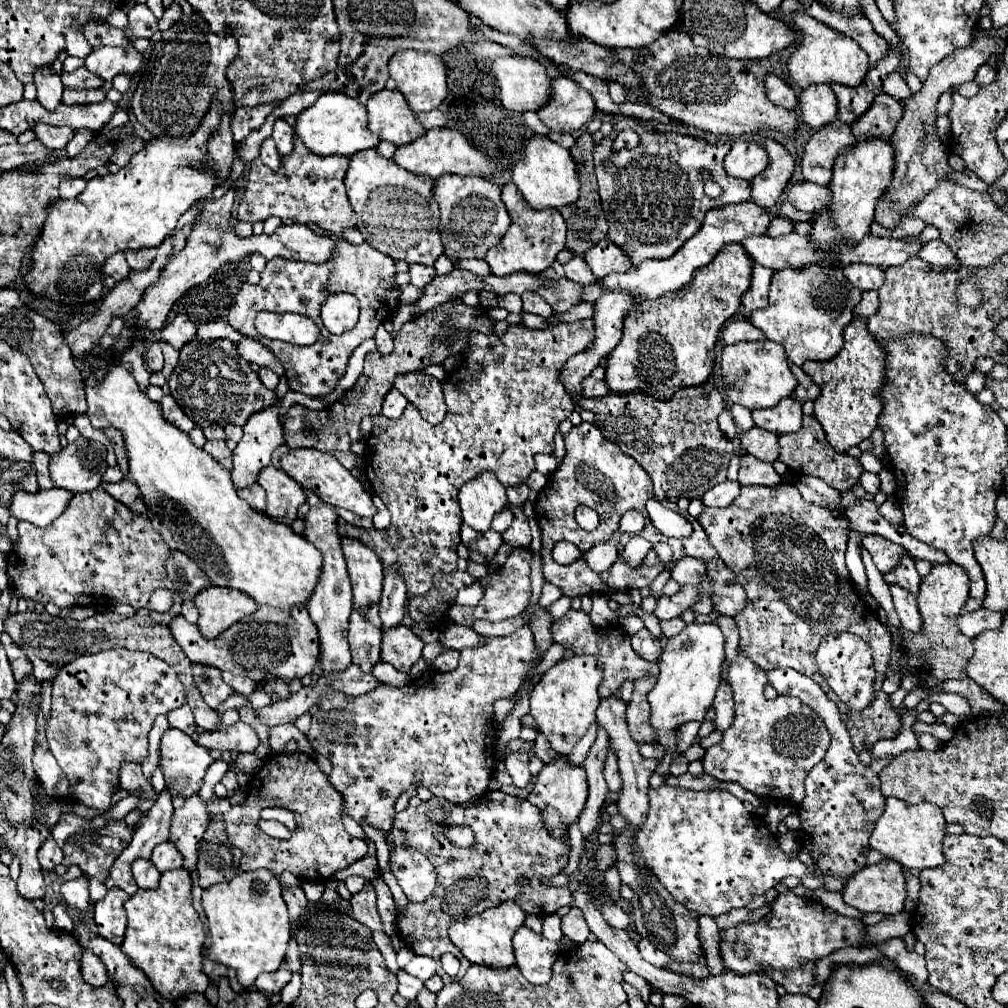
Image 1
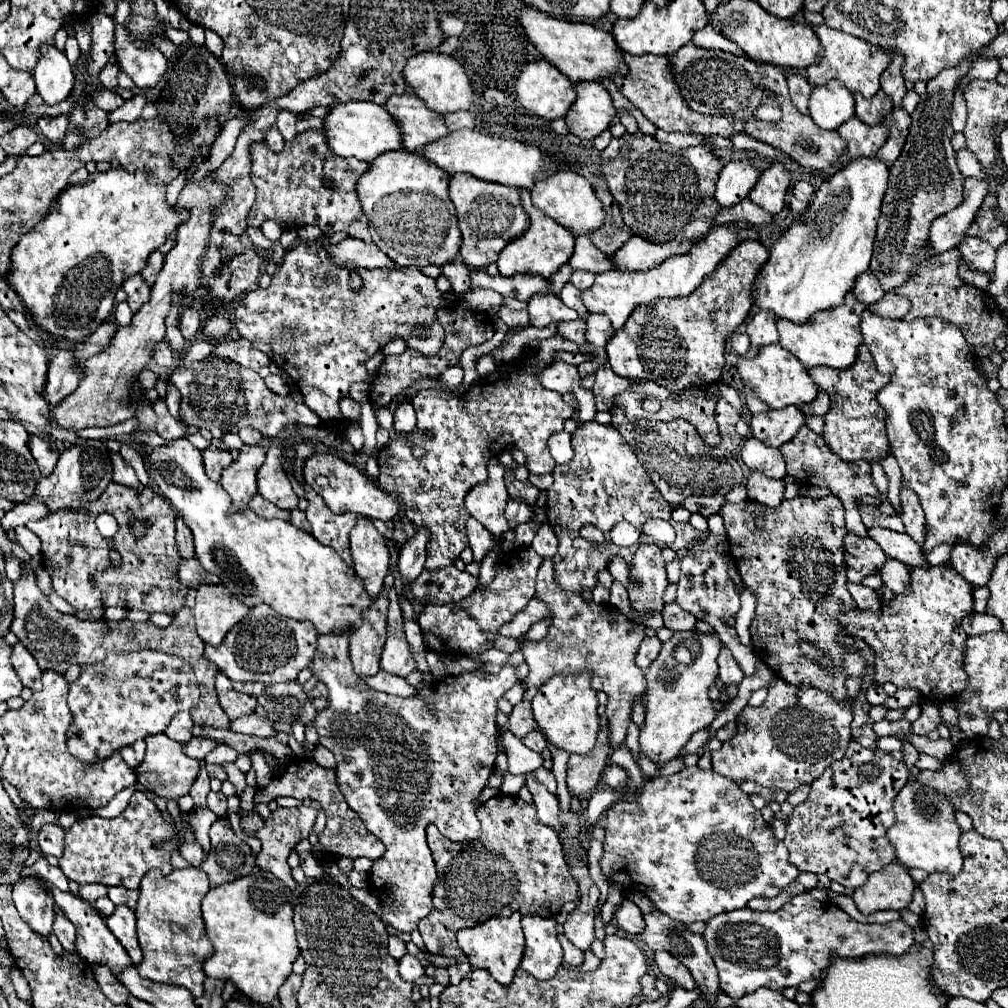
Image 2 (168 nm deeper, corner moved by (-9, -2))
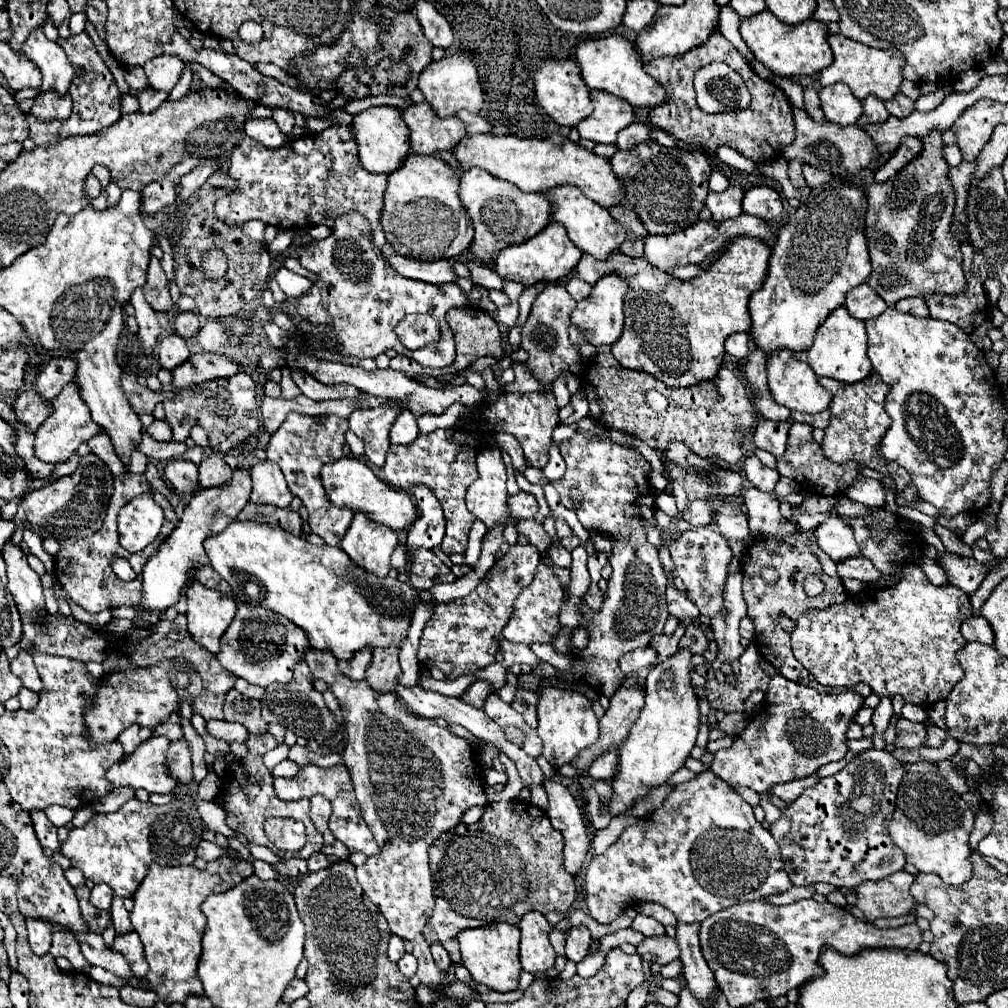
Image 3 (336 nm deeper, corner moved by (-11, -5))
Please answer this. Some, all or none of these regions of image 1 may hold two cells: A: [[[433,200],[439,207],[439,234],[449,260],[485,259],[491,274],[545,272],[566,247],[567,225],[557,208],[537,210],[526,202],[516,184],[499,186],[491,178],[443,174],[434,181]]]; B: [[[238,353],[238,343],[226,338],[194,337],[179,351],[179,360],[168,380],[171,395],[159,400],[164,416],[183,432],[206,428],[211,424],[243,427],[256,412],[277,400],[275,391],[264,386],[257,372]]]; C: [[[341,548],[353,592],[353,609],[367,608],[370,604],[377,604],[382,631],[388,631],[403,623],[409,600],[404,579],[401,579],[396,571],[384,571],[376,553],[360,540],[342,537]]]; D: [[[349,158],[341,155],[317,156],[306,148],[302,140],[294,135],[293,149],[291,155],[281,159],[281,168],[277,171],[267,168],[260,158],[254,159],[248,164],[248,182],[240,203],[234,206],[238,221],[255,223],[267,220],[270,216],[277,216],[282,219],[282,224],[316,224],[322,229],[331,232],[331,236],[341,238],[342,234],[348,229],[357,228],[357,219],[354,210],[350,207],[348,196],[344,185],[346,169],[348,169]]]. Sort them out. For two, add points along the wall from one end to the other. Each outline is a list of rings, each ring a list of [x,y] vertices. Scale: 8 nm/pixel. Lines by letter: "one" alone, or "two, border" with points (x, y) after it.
A: two, border (501, 186), (500, 199), (510, 222), (499, 241), (485, 254), (485, 258)
B: two, border (172, 395), (183, 411), (197, 427)
C: two, border (384, 571), (381, 596), (377, 604)
D: one

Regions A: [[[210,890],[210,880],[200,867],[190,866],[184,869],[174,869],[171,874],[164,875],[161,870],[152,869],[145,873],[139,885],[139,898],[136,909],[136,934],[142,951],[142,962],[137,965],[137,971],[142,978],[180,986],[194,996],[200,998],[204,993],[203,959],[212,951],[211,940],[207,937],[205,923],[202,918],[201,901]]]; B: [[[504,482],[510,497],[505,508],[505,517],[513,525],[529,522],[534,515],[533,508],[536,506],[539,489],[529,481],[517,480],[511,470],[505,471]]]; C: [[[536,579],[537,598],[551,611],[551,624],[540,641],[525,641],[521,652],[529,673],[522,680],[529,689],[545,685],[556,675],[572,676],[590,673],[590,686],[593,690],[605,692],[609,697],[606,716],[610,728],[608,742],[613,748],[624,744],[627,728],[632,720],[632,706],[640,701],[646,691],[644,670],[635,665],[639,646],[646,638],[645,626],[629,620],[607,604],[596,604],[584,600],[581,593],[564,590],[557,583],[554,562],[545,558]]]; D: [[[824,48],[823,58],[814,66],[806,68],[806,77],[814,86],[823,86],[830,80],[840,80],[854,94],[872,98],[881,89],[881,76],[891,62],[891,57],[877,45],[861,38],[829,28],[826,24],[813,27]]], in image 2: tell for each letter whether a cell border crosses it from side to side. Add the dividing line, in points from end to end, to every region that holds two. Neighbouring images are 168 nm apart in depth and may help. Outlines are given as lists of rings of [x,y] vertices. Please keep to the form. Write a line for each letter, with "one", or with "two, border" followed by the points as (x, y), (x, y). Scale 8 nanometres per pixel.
A: one
B: two, border (510, 498), (519, 497), (533, 507)
C: one
D: one

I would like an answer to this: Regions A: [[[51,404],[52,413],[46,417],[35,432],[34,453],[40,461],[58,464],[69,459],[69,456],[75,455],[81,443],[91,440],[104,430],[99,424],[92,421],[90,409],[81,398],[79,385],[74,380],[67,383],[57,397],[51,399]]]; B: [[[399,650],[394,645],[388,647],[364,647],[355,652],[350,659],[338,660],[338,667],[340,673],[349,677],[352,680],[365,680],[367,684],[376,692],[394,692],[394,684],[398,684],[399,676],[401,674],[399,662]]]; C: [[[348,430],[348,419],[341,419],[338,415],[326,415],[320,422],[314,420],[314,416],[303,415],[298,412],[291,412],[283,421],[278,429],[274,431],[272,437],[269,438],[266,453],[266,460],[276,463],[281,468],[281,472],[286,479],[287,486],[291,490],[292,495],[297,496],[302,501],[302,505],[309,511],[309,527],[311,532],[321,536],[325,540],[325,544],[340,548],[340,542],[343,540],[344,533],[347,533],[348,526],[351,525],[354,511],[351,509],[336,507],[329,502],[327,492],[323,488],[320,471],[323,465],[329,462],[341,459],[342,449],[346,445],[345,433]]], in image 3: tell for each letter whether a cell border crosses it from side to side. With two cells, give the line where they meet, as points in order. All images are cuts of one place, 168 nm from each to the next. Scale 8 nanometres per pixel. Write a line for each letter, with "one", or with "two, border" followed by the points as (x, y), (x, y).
A: one
B: two, border (372, 649), (371, 660), (366, 669), (364, 679)
C: one

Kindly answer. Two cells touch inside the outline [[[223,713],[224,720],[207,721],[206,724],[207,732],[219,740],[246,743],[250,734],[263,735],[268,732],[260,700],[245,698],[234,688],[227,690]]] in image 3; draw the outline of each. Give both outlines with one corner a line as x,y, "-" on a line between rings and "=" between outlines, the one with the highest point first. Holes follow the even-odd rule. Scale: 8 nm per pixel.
234,688
227,690
223,713
225,721
240,723
250,734
263,735
268,732
268,723
263,719
260,700
245,698
=
225,720
207,721
206,729
208,733
211,733
211,736
231,743
234,741
246,743
250,737
250,733
247,732
245,726

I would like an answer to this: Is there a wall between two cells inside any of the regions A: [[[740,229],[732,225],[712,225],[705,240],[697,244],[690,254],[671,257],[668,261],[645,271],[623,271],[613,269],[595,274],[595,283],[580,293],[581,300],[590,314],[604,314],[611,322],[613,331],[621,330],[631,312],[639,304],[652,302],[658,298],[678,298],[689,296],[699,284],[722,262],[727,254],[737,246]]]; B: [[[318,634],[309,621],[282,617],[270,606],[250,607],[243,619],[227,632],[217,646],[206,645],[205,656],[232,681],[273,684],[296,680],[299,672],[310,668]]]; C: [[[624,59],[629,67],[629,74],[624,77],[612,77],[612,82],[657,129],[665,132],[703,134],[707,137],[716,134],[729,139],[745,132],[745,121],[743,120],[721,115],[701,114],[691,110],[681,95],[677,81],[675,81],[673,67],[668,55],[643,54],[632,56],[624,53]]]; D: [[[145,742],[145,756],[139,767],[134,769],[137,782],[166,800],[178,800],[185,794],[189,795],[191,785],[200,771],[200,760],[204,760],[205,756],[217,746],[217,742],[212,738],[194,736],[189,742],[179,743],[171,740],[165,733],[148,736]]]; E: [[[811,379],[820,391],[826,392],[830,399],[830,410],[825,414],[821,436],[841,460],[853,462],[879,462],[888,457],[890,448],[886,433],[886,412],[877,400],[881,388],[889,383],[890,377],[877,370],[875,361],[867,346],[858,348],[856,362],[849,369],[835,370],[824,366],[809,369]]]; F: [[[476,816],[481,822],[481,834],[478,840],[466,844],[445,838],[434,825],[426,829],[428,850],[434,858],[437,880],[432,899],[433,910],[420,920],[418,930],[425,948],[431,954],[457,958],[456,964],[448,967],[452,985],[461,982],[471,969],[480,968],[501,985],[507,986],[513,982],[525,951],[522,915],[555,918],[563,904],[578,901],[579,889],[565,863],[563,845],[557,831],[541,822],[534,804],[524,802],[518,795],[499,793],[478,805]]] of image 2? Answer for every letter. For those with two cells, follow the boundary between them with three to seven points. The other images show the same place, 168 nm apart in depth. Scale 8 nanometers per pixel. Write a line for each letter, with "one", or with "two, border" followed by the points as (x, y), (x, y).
A: one
B: one
C: one
D: two, border (182, 743), (181, 750), (186, 755), (194, 757), (199, 761)
E: one
F: two, border (521, 915), (515, 911), (508, 916), (490, 917), (456, 932), (455, 941), (472, 968)

